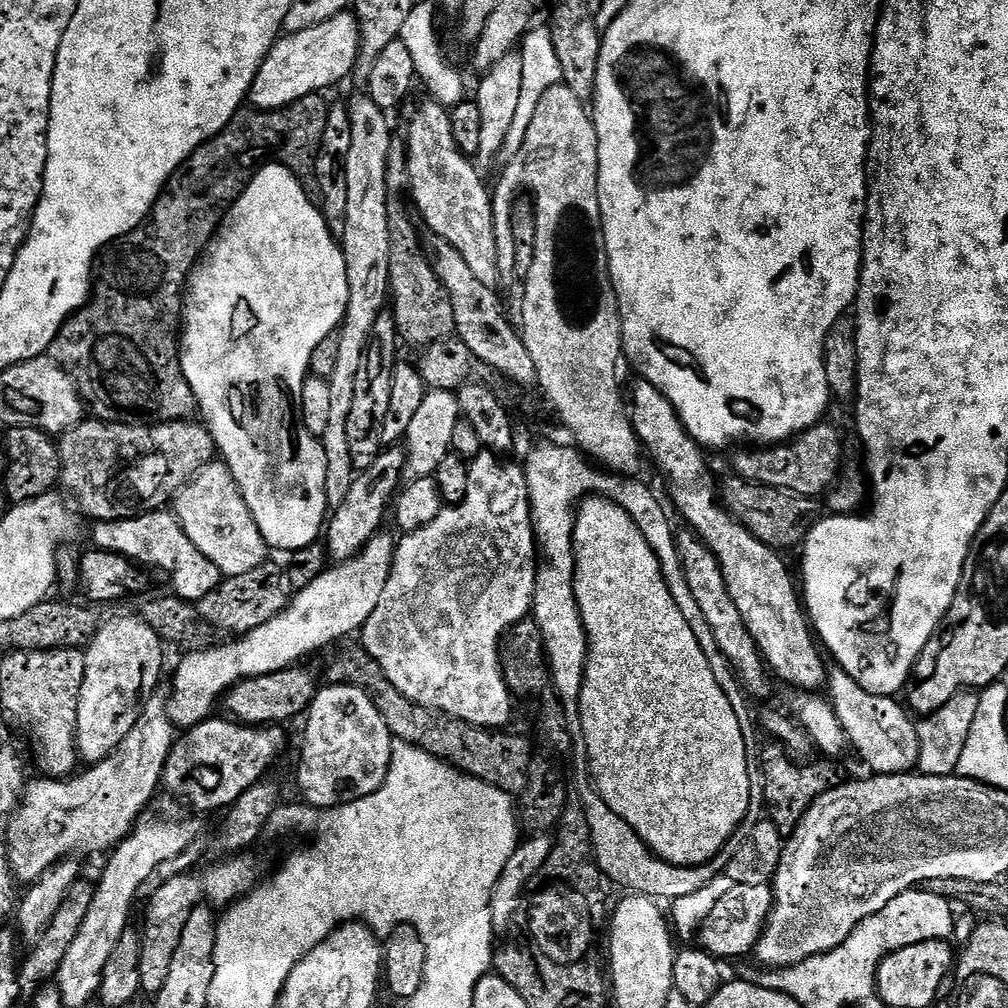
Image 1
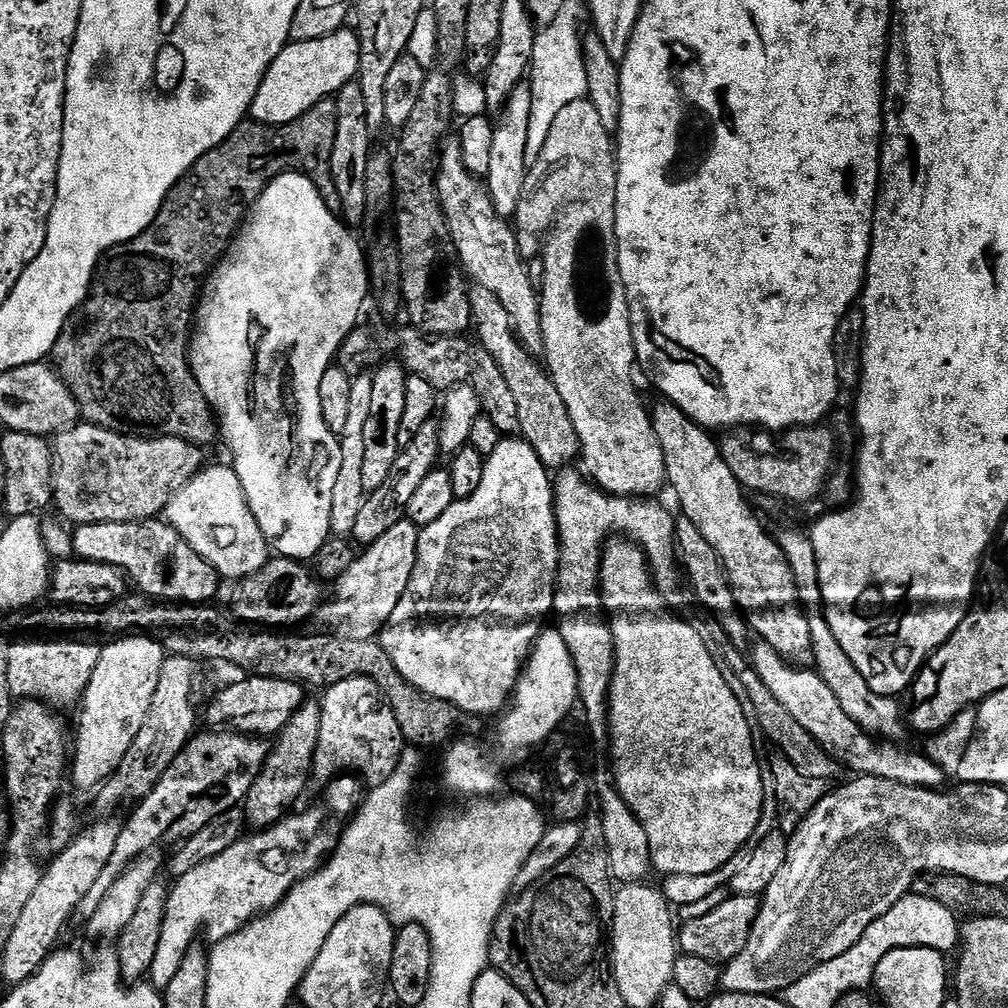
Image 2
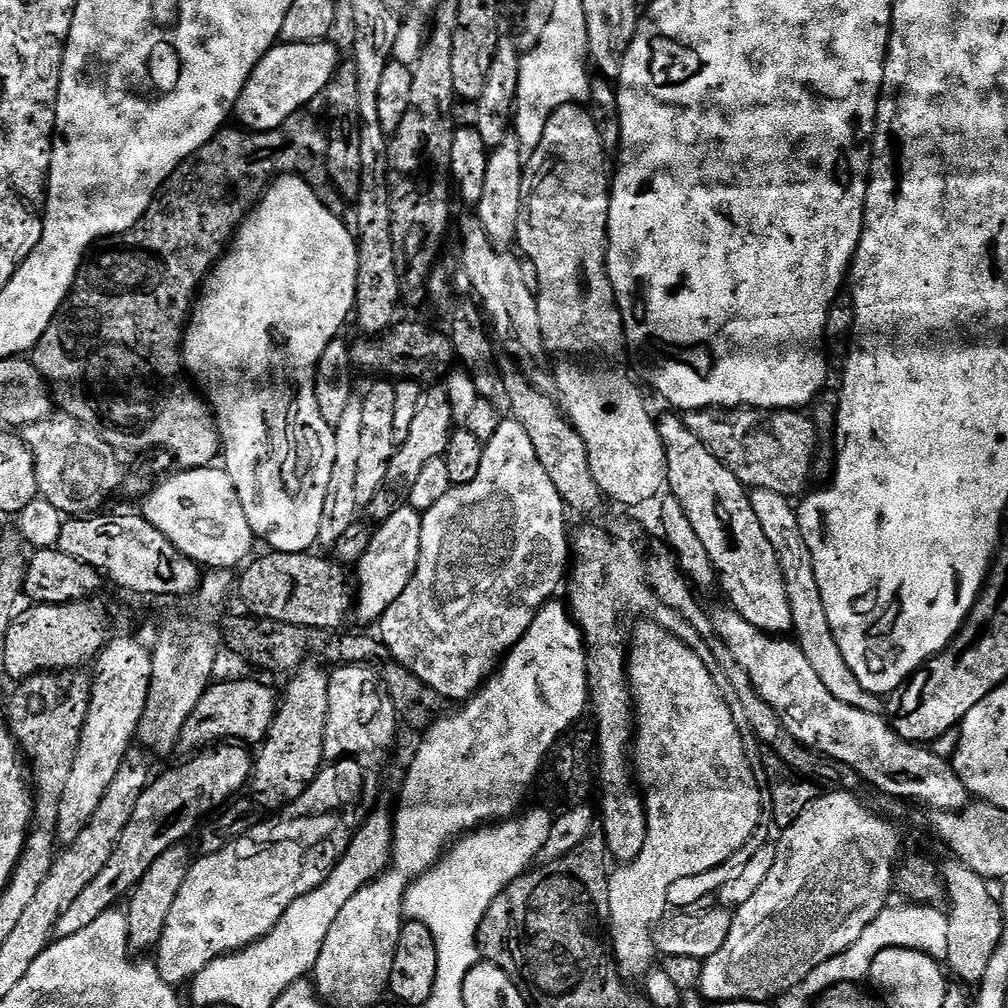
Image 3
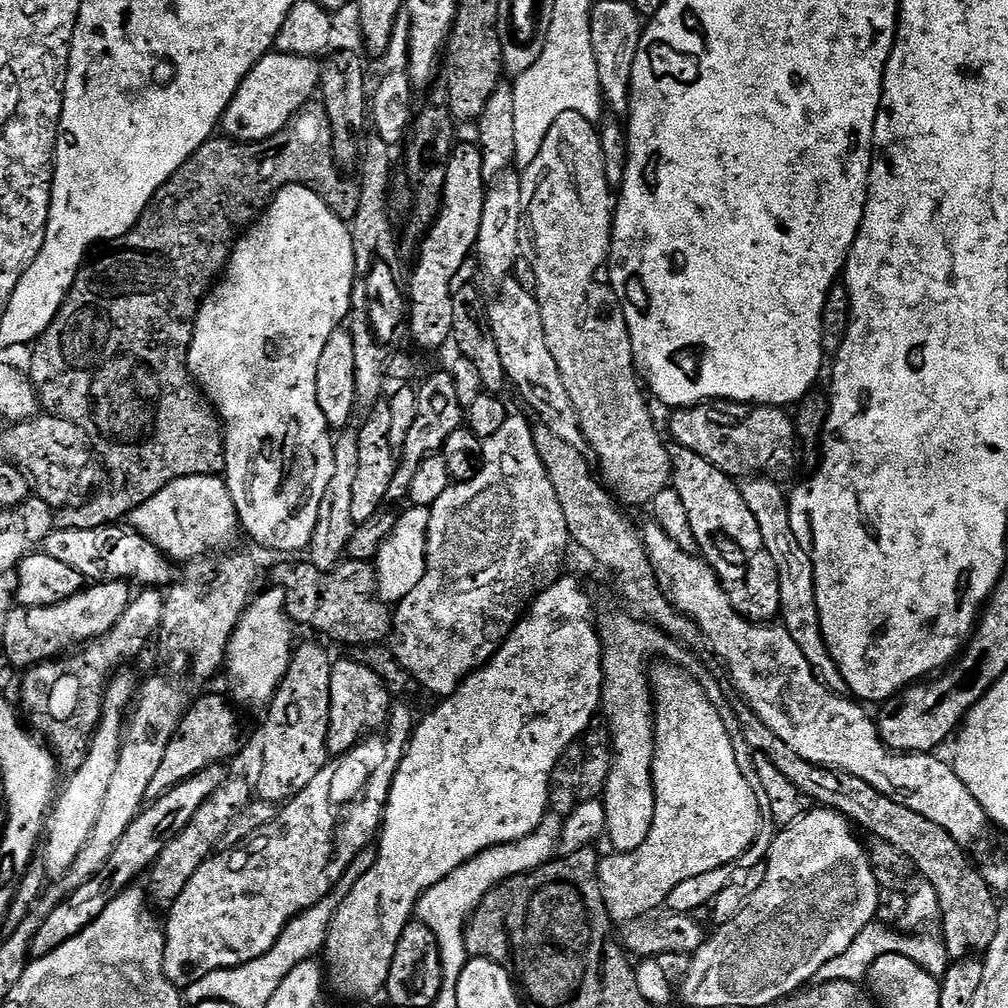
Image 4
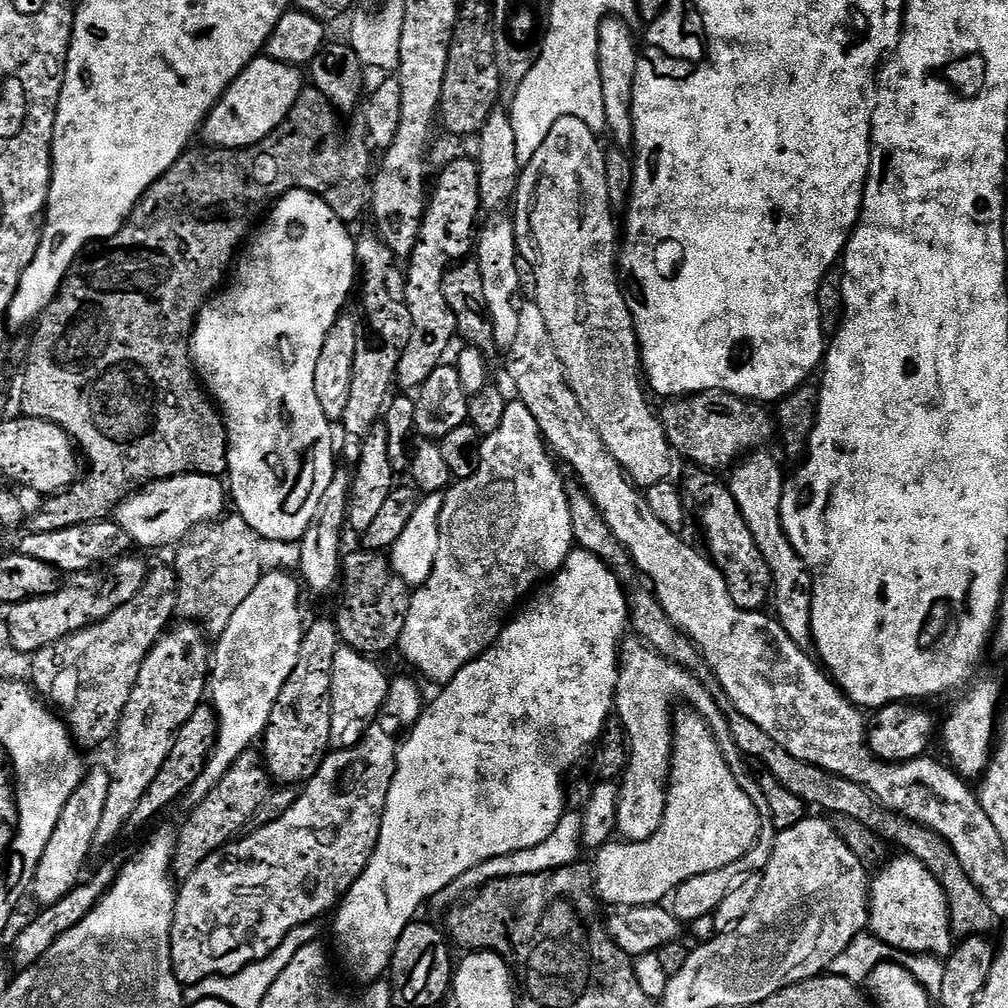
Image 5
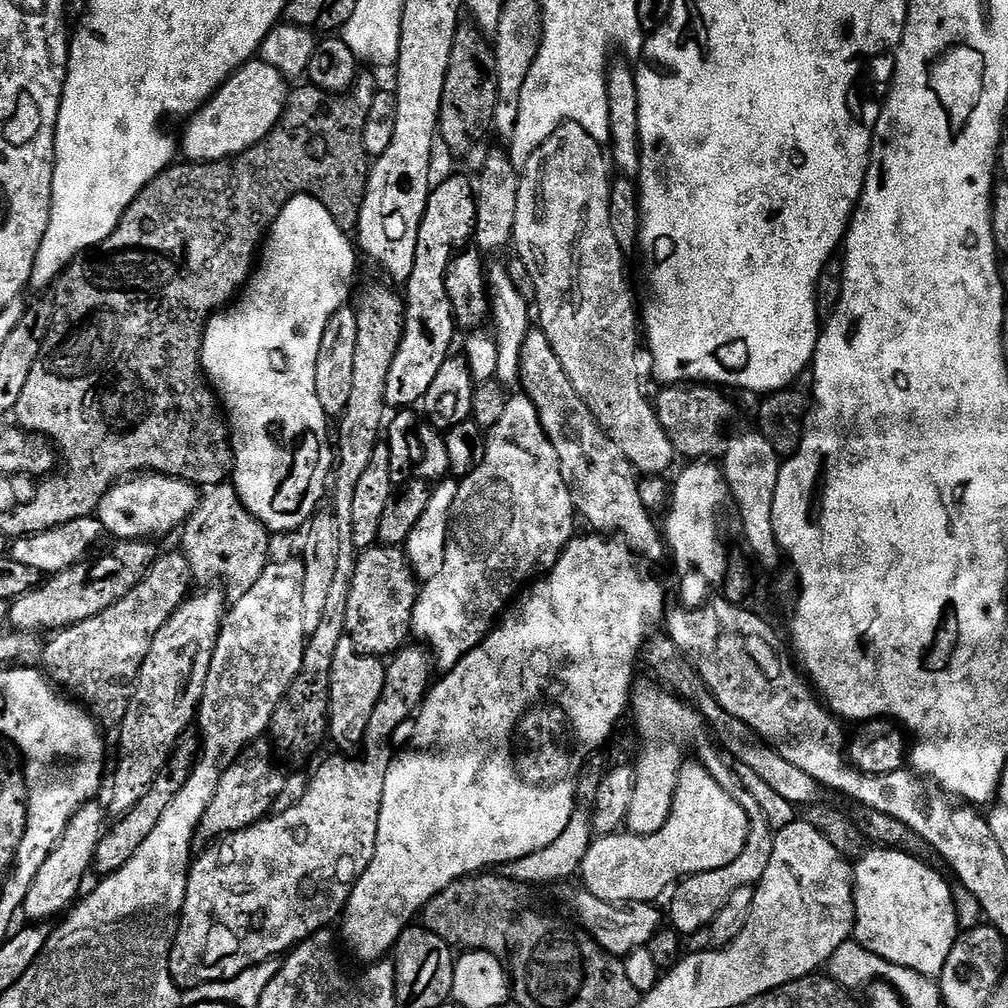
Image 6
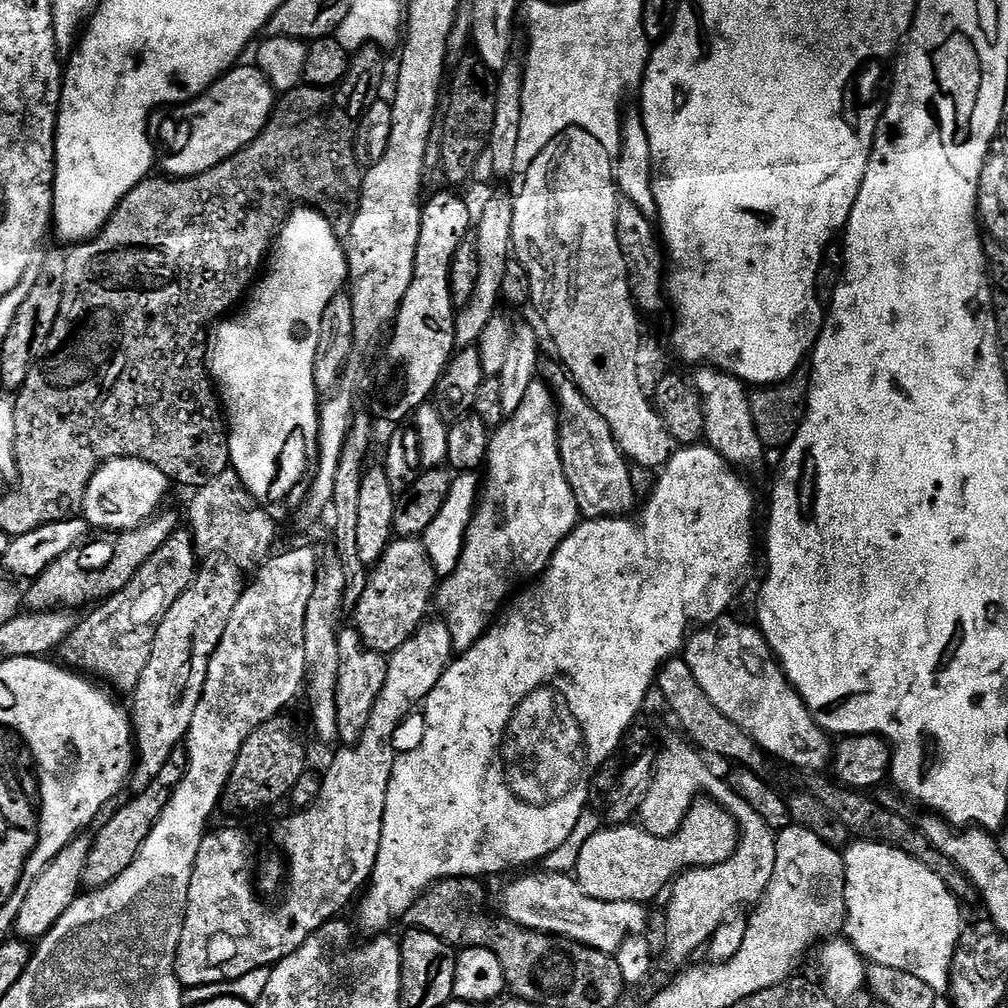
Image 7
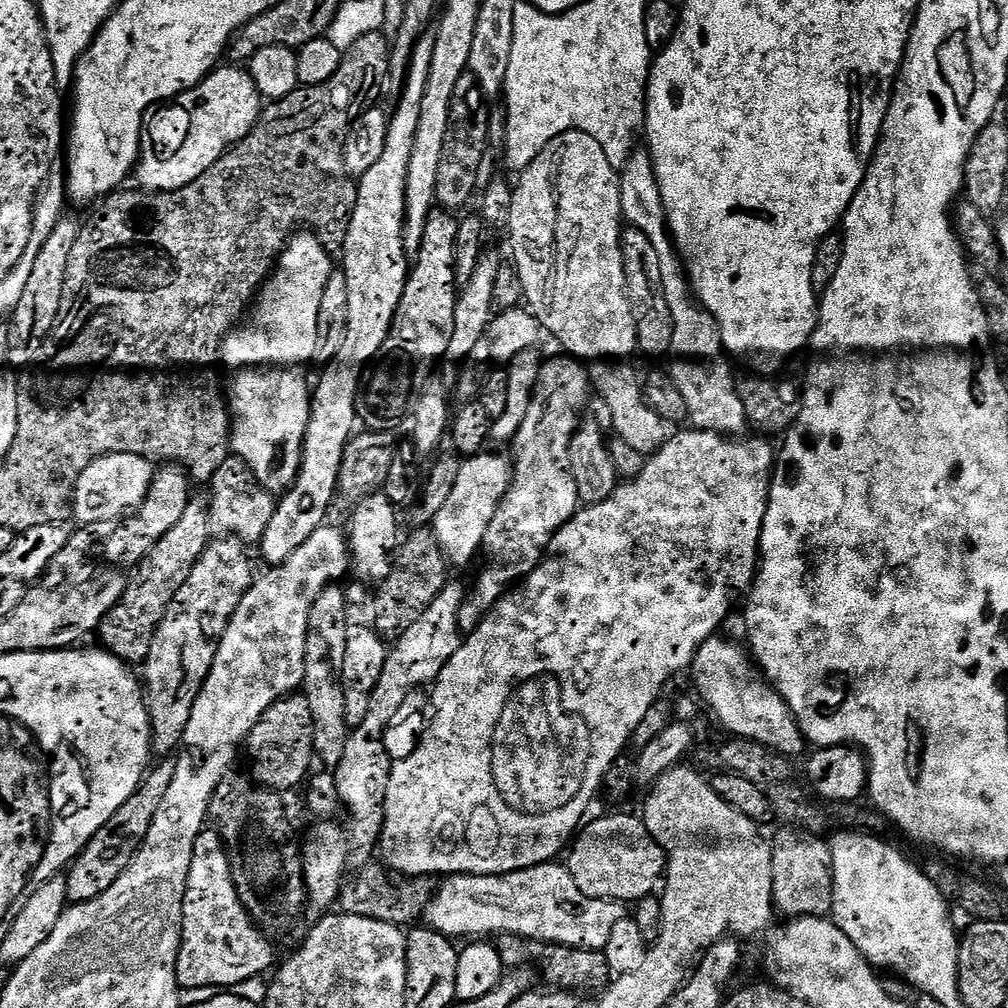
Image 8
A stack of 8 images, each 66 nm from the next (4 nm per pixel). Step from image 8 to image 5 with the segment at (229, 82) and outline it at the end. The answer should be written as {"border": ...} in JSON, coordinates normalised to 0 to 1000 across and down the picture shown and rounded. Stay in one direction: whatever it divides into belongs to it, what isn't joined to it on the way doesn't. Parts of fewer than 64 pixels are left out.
{"border":[[[259,54],[253,60],[249,60],[244,69],[240,69],[240,73],[236,73],[236,77],[228,81],[224,93],[220,93],[220,97],[216,97],[214,104],[206,111],[200,128],[201,142],[211,147],[247,147],[267,138],[270,132],[277,128],[278,123],[285,119],[286,111],[296,101],[299,91],[304,86],[303,76],[301,79],[298,71],[297,66],[269,60],[264,54]]]}

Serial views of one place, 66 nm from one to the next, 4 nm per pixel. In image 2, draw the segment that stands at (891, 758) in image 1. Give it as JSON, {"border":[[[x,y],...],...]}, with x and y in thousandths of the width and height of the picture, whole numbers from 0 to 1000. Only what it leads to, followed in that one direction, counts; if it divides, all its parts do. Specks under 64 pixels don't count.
{"border":[[[803,606],[801,612],[804,619],[804,633],[806,634],[804,651],[805,654],[810,654],[809,666],[813,668],[819,681],[823,681],[827,692],[831,692],[831,700],[835,700],[835,704],[839,704],[839,708],[843,708],[843,712],[847,712],[850,720],[857,723],[858,726],[868,728],[873,732],[889,732],[893,726],[893,718],[895,722],[894,699],[888,698],[890,695],[886,691],[876,690],[863,685],[863,681],[855,673],[855,669],[851,669],[847,657],[843,657],[843,653],[827,633],[816,606]]]}

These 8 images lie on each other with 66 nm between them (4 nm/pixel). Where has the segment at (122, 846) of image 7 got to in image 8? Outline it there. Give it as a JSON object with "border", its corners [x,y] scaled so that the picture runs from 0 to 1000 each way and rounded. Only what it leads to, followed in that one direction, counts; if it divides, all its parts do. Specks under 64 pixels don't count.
{"border":[[[166,769],[159,770],[156,774],[140,774],[139,781],[133,788],[129,788],[129,792],[125,792],[125,796],[113,808],[113,812],[109,812],[109,815],[105,815],[101,823],[93,827],[93,831],[89,831],[79,848],[71,854],[65,865],[67,891],[71,897],[84,897],[105,887],[105,883],[109,883],[109,879],[113,879],[113,875],[121,871],[149,823],[153,808],[157,808],[157,800],[161,800],[161,792],[165,792],[167,775]]]}

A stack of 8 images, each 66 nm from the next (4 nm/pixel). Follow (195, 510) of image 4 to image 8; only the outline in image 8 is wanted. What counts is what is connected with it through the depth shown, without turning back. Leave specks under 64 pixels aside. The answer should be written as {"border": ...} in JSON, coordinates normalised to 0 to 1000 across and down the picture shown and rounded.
{"border":[[[133,450],[99,452],[75,475],[71,486],[71,512],[76,521],[118,517],[141,502],[153,471],[152,457]]]}

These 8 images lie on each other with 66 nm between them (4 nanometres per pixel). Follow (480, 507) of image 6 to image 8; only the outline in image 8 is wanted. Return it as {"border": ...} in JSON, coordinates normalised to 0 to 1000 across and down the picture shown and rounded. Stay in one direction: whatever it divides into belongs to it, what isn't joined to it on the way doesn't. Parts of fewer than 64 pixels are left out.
{"border":[[[555,351],[549,357],[541,356],[536,363],[532,387],[528,390],[528,398],[519,416],[517,425],[506,438],[506,456],[508,459],[508,481],[494,502],[490,514],[486,514],[486,522],[482,522],[478,552],[488,561],[480,563],[472,571],[468,583],[463,584],[460,599],[456,602],[457,628],[466,629],[479,617],[481,611],[496,598],[501,587],[513,577],[519,576],[533,563],[542,551],[542,545],[548,539],[548,532],[558,522],[562,522],[576,503],[573,482],[569,478],[569,470],[565,466],[565,438],[572,425],[577,420],[575,408],[583,401],[585,390],[585,369],[576,358],[563,352]]]}

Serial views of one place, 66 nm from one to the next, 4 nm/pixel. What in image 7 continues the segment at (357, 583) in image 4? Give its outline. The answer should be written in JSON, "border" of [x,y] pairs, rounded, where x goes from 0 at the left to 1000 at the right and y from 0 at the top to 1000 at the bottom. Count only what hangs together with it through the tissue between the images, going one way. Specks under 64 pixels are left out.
{"border":[[[390,535],[377,559],[364,568],[361,584],[353,595],[351,622],[362,639],[372,647],[388,649],[422,618],[425,602],[431,599],[435,582],[433,563],[427,558],[420,535]]]}

